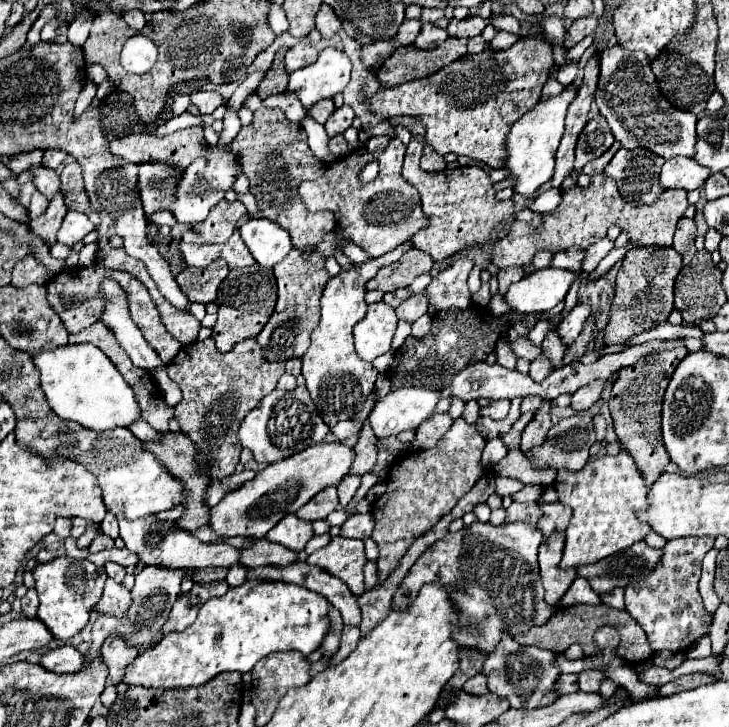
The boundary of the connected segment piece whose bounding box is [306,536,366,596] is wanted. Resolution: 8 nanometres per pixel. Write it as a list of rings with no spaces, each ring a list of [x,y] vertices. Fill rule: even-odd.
[[[336,536],[328,546],[310,554],[306,562],[312,566],[320,566],[328,574],[340,578],[352,590],[352,594],[360,596],[366,592],[366,586],[364,586],[366,554],[364,554],[362,540]]]

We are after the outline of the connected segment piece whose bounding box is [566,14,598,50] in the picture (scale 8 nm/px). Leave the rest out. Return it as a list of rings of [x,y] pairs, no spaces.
[[[592,14],[592,16],[588,16],[588,18],[578,18],[576,22],[572,22],[572,26],[570,26],[570,30],[568,30],[568,34],[570,34],[570,42],[566,42],[566,50],[570,50],[574,44],[578,44],[582,38],[586,38],[588,34],[592,34],[594,32],[594,28],[596,28],[596,24],[598,24],[598,18]]]

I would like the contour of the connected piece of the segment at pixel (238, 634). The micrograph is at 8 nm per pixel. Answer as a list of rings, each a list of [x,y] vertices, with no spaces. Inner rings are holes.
[[[246,580],[238,588],[230,588],[226,596],[208,600],[200,612],[196,622],[186,628],[184,632],[170,632],[164,634],[164,638],[154,644],[152,648],[144,650],[136,656],[136,660],[126,666],[124,684],[126,686],[144,686],[144,688],[180,688],[180,686],[204,686],[220,672],[232,672],[238,670],[242,674],[250,672],[258,660],[270,656],[272,652],[286,652],[286,650],[298,650],[302,654],[310,654],[316,648],[320,648],[322,638],[328,632],[328,600],[304,586],[288,584],[288,582],[276,582],[276,580]]]

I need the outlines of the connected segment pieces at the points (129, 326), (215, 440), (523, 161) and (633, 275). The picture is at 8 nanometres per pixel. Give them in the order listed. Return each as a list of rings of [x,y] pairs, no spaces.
[[[106,280],[102,284],[102,296],[106,300],[106,306],[100,320],[112,328],[112,332],[116,334],[116,340],[126,350],[134,366],[144,368],[148,372],[154,372],[166,366],[164,362],[160,362],[160,356],[148,346],[140,328],[132,322],[128,304],[126,304],[126,294],[122,294],[120,286],[116,286],[116,282]]]
[[[212,338],[192,342],[168,364],[168,376],[182,388],[184,394],[182,402],[176,406],[176,420],[182,432],[196,444],[204,476],[222,480],[234,474],[242,452],[238,426],[242,418],[276,388],[282,374],[284,362],[268,362],[254,338],[242,340],[226,354],[218,352]]]
[[[574,84],[566,86],[558,96],[550,96],[540,100],[534,110],[526,112],[508,134],[508,160],[504,168],[510,170],[510,176],[516,178],[514,192],[530,198],[542,184],[546,184],[554,174],[554,156],[564,134],[564,118],[570,102],[576,98],[578,88]]]
[[[638,246],[626,254],[616,278],[616,294],[612,300],[610,322],[604,330],[606,346],[622,344],[634,334],[646,332],[668,318],[668,314],[674,310],[674,280],[680,270],[682,258],[672,248]]]

